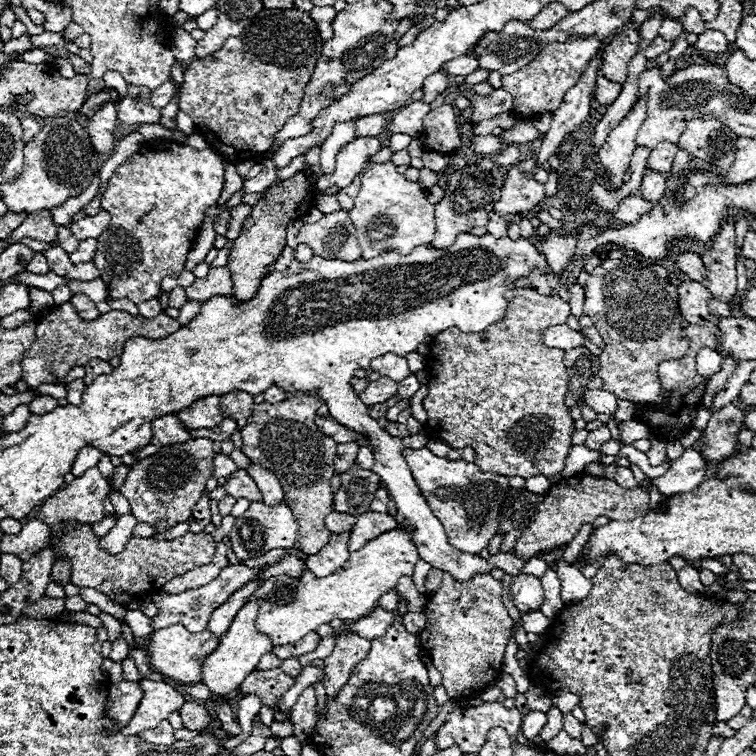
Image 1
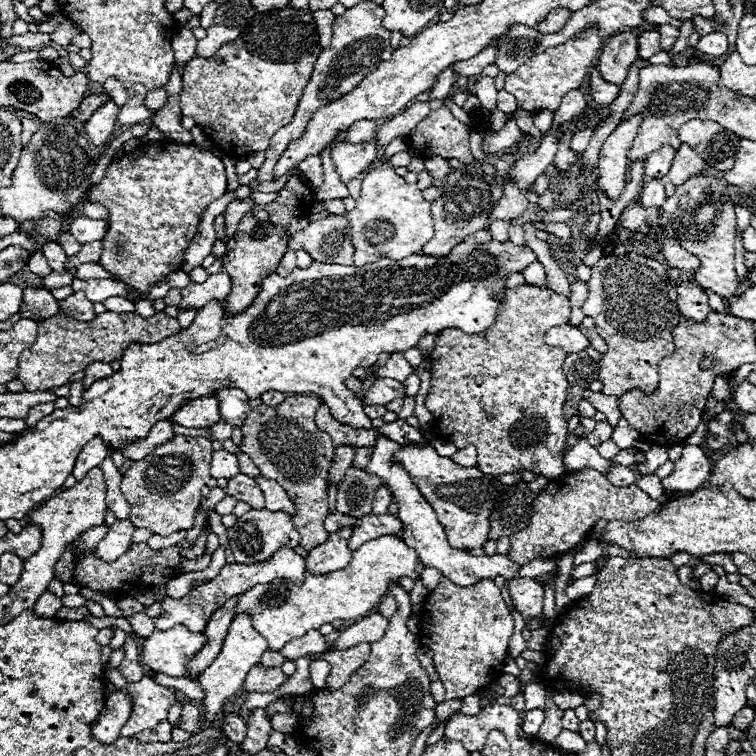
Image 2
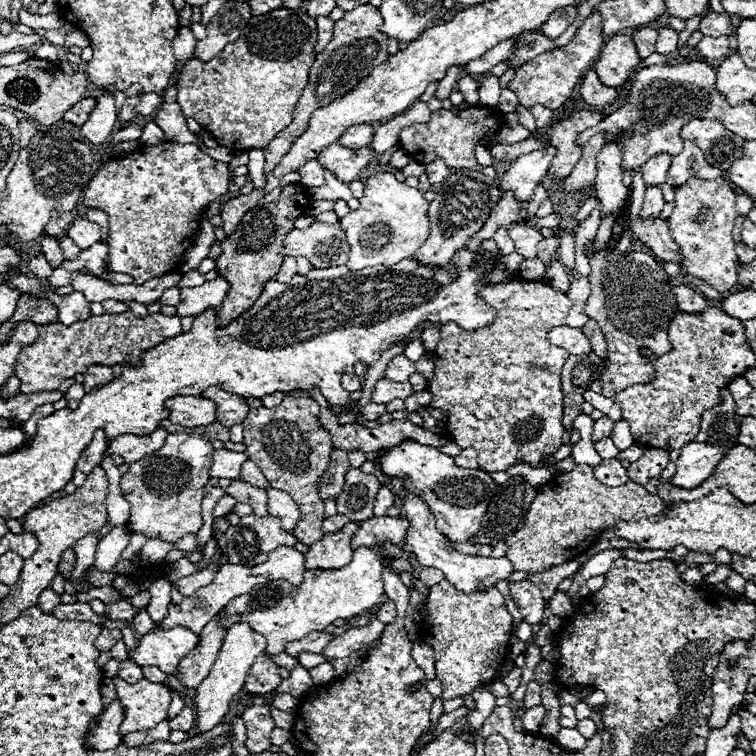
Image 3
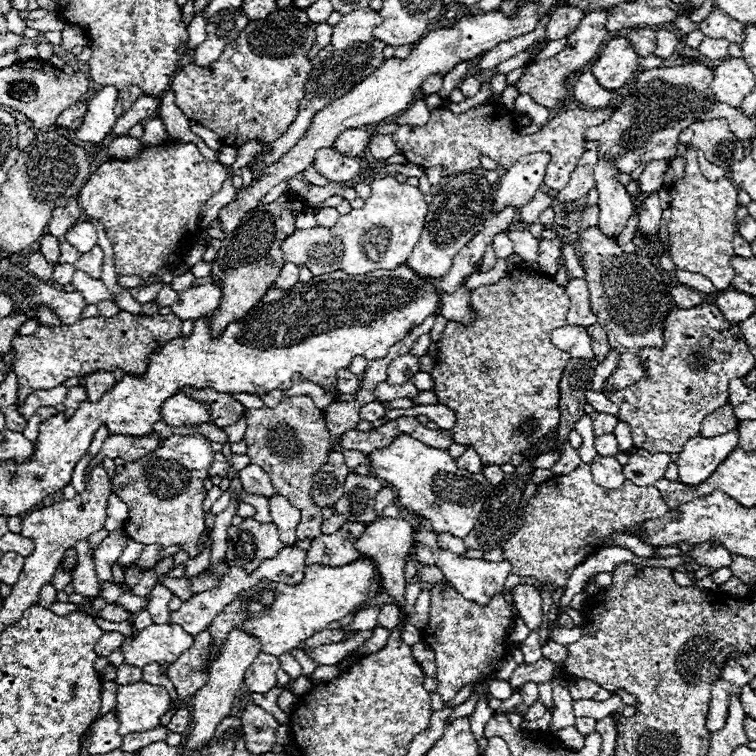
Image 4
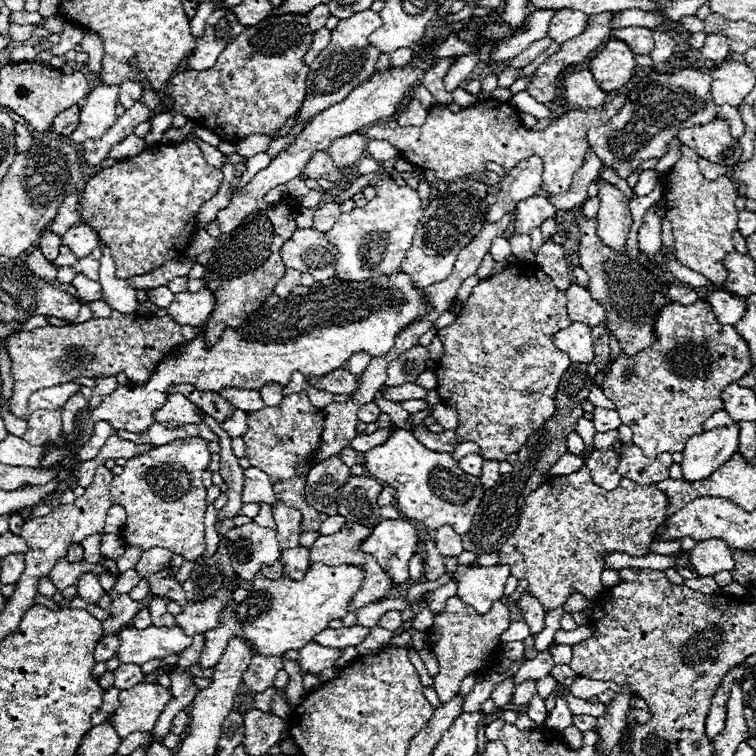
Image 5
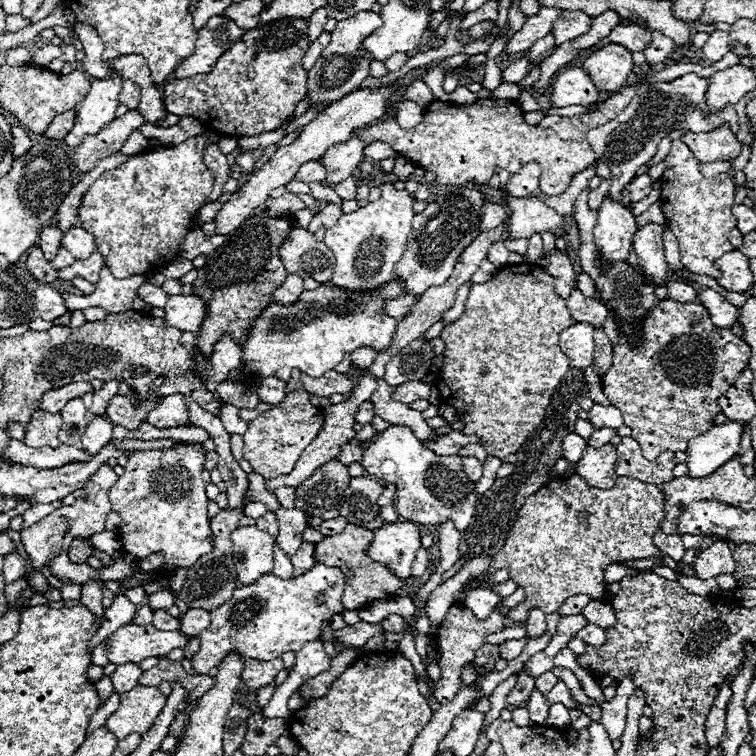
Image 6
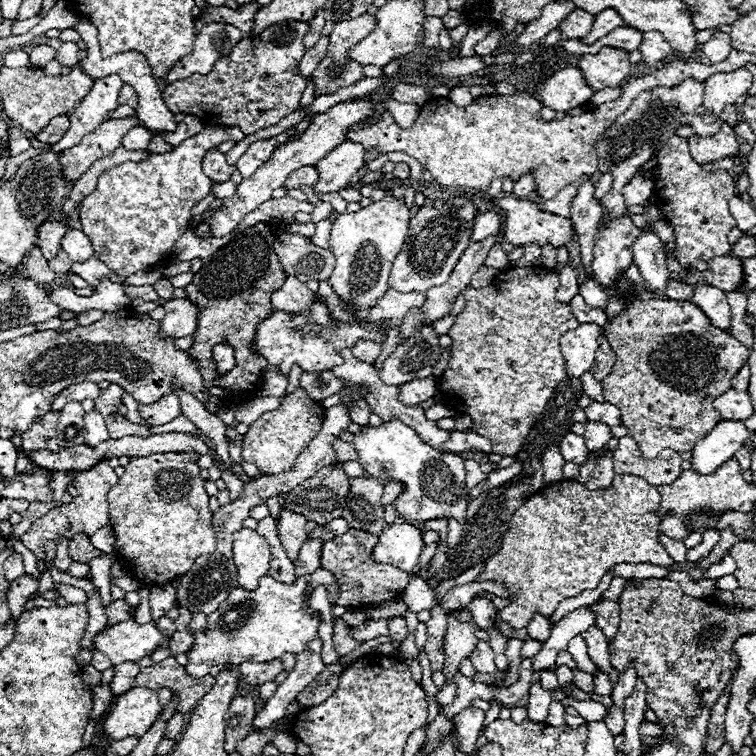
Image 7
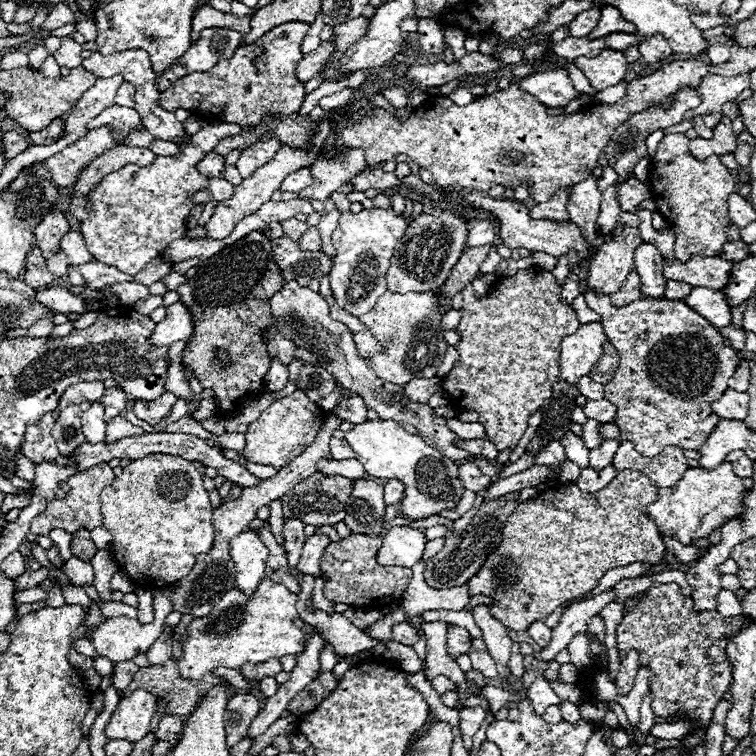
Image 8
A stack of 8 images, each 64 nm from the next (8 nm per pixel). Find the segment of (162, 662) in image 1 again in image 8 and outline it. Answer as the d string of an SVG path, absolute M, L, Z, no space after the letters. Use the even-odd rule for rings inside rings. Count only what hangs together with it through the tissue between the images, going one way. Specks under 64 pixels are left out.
M108 618L90 632L98 656L106 656L112 662L132 660L138 652L146 652L160 636L162 622L150 622L148 626L130 618Z

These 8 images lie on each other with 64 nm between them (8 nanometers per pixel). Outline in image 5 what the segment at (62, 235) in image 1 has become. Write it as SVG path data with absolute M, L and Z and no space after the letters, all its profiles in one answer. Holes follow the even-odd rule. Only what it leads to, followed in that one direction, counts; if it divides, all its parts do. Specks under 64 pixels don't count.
M60 246L60 254L58 258L54 260L54 266L72 266L78 258L72 254L72 250L68 250L68 246Z

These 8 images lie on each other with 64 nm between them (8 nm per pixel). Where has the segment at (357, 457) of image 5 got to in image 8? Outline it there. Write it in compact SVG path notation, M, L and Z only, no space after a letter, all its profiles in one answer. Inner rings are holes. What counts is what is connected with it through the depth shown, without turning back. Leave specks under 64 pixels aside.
M332 438L330 442L330 454L334 460L346 460L346 458L356 458L354 450L350 448L350 444L346 440L340 438Z

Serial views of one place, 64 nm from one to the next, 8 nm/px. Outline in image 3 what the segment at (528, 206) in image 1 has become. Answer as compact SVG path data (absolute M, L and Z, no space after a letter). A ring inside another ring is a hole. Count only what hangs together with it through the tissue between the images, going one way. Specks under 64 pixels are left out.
M512 192L504 194L504 198L494 206L488 222L484 222L482 230L480 230L464 248L472 250L472 252L478 252L478 250L482 248L482 240L492 238L498 228L510 228L510 226L512 226L512 222L514 222L514 220L518 218L518 214L520 214L518 210L522 210L522 204L518 204L518 202L514 200Z

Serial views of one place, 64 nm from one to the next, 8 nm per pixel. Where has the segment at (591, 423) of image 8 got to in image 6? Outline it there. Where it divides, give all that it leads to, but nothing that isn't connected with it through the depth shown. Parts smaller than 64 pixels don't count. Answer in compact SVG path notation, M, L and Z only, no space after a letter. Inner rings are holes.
M594 428L592 436L586 440L592 448L600 448L604 444L608 444L612 438L616 436L616 430L608 430L608 428Z

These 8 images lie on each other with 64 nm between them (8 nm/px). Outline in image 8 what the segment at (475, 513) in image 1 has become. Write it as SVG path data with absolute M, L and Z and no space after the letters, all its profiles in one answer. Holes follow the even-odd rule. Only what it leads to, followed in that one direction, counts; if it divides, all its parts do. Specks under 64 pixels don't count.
M392 420L360 422L352 430L344 432L344 438L356 452L356 460L362 462L370 476L398 478L406 486L400 512L410 518L428 518L440 510L454 508L464 494L462 482L458 478L458 466L438 450L430 448L422 438L404 432L404 428Z

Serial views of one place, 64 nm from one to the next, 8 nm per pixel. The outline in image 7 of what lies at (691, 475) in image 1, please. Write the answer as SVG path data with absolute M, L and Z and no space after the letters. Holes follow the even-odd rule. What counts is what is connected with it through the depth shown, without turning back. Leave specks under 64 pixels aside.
M722 420L692 448L692 468L700 474L710 474L728 462L740 446L748 446L748 450L754 452L746 426L738 420Z

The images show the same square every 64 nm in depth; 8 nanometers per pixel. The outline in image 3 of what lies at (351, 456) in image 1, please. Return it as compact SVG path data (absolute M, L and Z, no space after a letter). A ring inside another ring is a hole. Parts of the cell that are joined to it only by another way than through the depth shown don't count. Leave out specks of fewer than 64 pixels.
M334 450L330 454L328 470L320 476L320 498L324 498L324 500L338 498L348 470L350 470L348 452L346 450Z

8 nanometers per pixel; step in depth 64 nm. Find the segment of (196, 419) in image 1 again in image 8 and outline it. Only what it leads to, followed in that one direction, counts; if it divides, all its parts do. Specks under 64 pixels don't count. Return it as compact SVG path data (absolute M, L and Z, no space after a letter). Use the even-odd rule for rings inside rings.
M166 392L164 396L160 396L160 398L152 400L152 402L136 400L136 402L134 402L134 414L136 414L140 420L148 422L150 426L156 426L156 424L172 410L172 406L174 406L176 400L178 400L178 398L176 398L174 394L170 394L170 392Z

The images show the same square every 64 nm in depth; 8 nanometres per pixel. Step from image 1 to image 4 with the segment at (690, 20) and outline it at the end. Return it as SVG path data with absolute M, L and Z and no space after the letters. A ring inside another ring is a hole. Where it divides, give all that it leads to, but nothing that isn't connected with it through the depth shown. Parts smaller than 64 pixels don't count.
M712 10L704 22L700 22L700 30L704 36L710 38L726 38L728 42L734 42L742 48L744 44L744 22L736 22L728 18L722 10Z

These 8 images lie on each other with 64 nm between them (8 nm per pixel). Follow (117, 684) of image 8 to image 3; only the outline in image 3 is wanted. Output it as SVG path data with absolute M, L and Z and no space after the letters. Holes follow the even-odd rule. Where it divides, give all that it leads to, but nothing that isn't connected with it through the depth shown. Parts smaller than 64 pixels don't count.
M128 658L128 660L120 662L120 672L118 672L118 676L120 676L124 682L134 684L134 682L142 680L142 668L140 668L140 666L134 666L134 662Z

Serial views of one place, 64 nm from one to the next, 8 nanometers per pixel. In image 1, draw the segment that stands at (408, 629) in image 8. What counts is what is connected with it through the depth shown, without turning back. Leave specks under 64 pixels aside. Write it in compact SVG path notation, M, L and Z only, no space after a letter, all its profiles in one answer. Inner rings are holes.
M394 590L386 592L380 602L378 602L378 608L384 608L384 610L396 610L398 608L398 594Z

